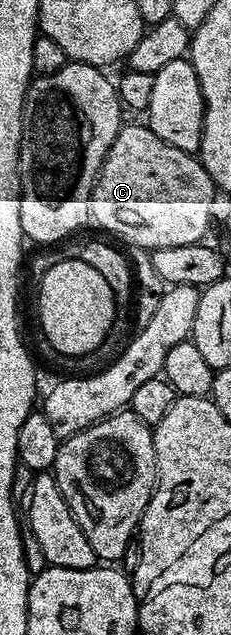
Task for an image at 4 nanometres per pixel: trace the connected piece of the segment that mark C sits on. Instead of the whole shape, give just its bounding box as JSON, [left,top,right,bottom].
[89,124,215,252]

